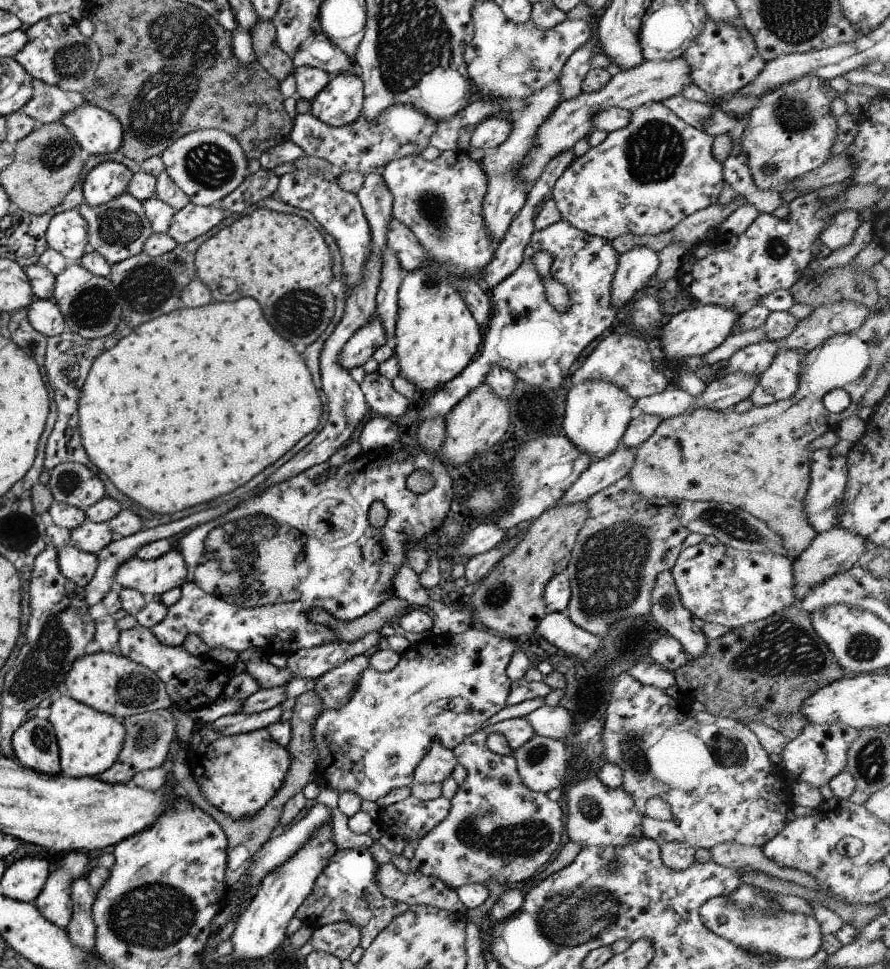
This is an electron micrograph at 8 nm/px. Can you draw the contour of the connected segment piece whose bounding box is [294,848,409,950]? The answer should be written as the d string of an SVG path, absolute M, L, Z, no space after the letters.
M337 849L317 876L310 893L297 907L294 916L301 919L303 926L313 930L335 922L347 921L360 928L359 946L366 946L383 930L393 918L404 913L409 907L402 902L386 899L377 888L378 864L367 849Z

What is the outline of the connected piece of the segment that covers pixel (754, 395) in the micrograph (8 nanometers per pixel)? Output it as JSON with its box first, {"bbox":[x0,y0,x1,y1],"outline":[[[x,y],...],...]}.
{"bbox":[748,349,804,407],"outline":[[[777,349],[769,366],[759,375],[757,386],[748,396],[753,407],[785,400],[793,395],[804,354],[801,349]]]}

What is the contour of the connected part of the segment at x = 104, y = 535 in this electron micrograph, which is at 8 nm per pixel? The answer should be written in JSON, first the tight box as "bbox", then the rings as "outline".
{"bbox":[70,520,112,553],"outline":[[[85,520],[70,531],[72,545],[88,553],[98,553],[112,540],[111,529],[105,522],[94,523]]]}

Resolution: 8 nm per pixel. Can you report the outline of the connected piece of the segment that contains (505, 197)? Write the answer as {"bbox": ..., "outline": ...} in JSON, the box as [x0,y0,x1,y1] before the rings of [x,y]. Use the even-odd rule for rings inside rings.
{"bbox":[479,82,561,246],"outline":[[[555,82],[526,97],[524,107],[517,115],[514,115],[511,121],[512,129],[509,136],[507,136],[508,139],[497,147],[495,154],[482,158],[479,162],[481,170],[486,174],[487,183],[486,193],[482,200],[484,228],[486,234],[490,237],[492,242],[495,243],[495,246],[497,246],[498,242],[503,238],[511,221],[524,205],[529,187],[522,184],[516,172],[516,168],[522,161],[522,158],[525,158],[525,153],[529,149],[532,149],[538,124],[543,122],[544,117],[561,102],[559,91],[560,88]]]}

